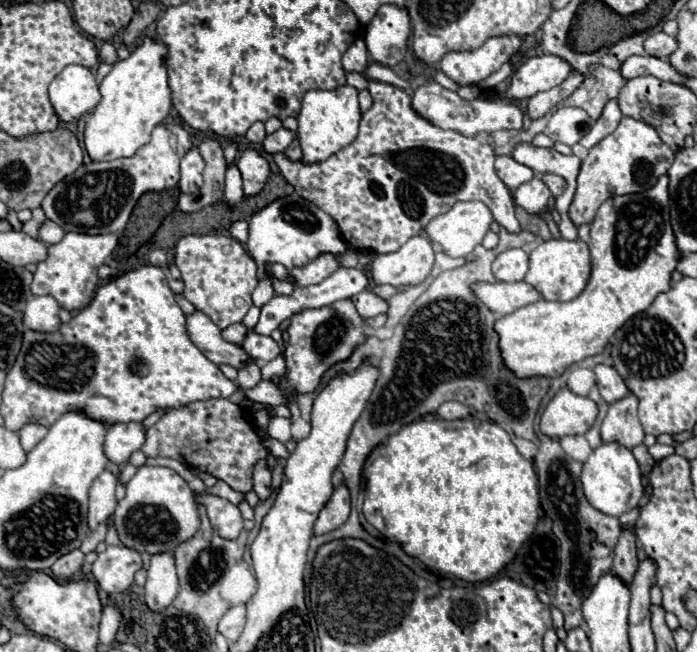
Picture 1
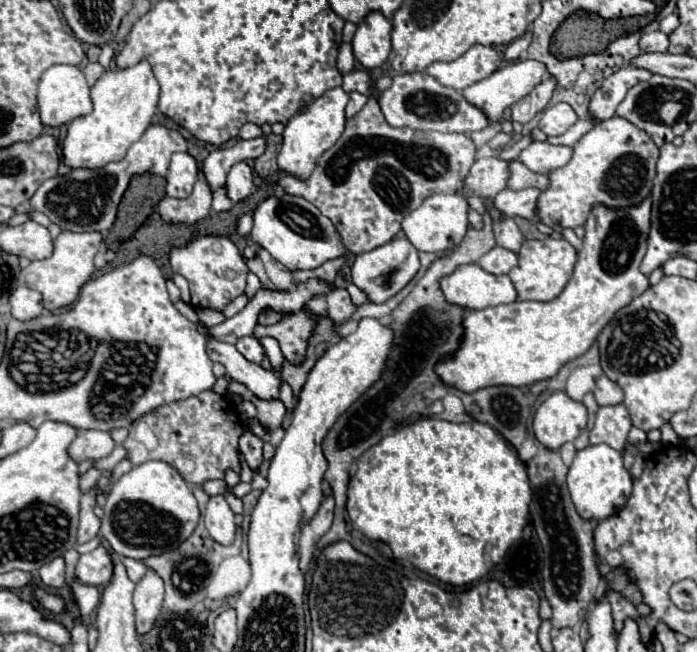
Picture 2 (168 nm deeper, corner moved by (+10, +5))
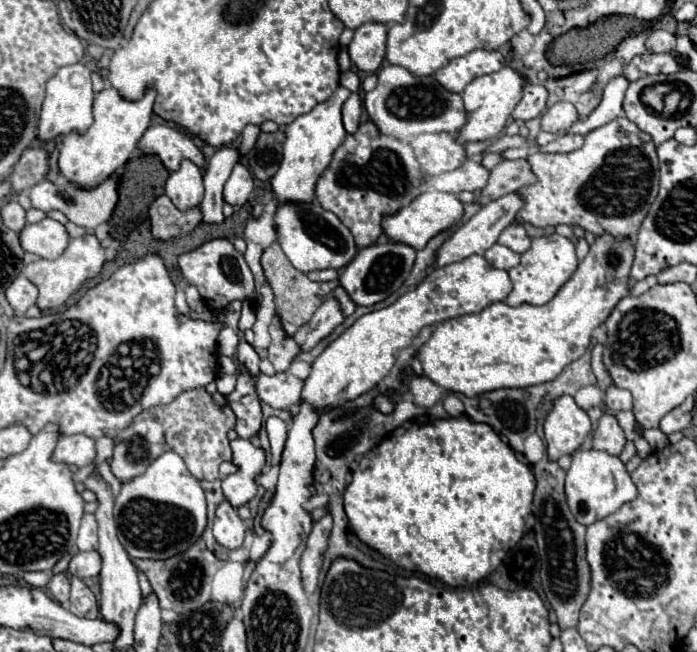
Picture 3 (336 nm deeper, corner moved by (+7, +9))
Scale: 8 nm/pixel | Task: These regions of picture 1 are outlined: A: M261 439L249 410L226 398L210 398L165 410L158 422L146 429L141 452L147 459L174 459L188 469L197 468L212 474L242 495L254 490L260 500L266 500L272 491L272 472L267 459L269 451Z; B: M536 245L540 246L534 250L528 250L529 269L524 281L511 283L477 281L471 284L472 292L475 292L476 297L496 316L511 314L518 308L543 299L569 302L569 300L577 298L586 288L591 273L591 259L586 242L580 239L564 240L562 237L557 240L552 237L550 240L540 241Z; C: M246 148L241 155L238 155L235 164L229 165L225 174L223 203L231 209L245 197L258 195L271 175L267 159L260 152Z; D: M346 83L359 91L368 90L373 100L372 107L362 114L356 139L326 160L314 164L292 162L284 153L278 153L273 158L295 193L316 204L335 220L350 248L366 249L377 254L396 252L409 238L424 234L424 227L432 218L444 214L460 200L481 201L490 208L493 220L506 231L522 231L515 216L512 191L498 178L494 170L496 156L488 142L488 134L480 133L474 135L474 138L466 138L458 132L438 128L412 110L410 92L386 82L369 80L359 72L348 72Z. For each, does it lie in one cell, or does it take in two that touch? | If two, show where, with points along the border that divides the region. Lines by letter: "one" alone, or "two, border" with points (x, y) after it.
A: two, border (266, 458), (262, 457), (254, 465), (252, 470), (253, 489)
B: two, border (524, 281), (529, 283), (540, 294), (542, 299)
C: two, border (235, 164), (241, 177), (241, 188), (245, 196)
D: one

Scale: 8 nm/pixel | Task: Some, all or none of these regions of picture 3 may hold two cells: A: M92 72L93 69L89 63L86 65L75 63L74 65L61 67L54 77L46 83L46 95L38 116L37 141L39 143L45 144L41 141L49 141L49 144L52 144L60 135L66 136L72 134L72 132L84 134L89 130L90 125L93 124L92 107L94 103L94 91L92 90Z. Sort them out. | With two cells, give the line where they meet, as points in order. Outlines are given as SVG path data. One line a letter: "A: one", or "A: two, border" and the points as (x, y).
A: one

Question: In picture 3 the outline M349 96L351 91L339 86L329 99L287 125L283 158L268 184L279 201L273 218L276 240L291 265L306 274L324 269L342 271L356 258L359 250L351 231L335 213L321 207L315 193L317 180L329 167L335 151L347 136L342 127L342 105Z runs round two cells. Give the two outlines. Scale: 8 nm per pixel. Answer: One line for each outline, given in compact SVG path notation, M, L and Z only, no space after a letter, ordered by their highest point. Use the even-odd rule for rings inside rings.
M339 86L329 99L318 103L303 115L287 125L284 133L286 140L283 144L283 158L281 164L269 182L278 205L287 203L312 203L316 200L315 188L317 180L321 178L329 164L333 160L333 155L341 146L347 136L342 127L342 105L351 96L351 91Z
M317 200L279 205L274 209L273 221L277 242L298 271L306 274L324 269L342 271L357 256L359 248L351 231L335 213L325 210Z

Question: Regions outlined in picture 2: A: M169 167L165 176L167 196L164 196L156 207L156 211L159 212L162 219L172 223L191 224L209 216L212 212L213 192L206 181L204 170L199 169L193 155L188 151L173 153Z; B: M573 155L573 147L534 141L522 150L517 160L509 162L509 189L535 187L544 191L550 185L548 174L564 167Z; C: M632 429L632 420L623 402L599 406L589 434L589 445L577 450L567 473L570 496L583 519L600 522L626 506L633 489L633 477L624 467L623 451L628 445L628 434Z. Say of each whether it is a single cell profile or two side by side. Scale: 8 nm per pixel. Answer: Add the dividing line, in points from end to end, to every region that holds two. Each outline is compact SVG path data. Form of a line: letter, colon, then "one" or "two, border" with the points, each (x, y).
A: two, border (199, 169), (196, 172), (196, 178), (188, 195), (184, 197), (167, 196)
B: two, border (517, 159), (531, 170), (547, 175)
C: two, border (589, 444), (603, 442), (622, 452)

